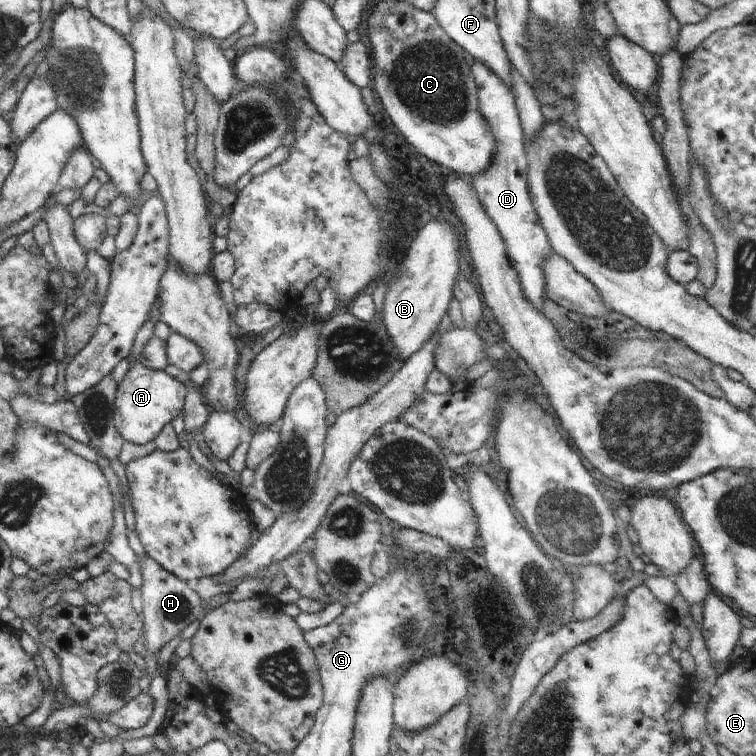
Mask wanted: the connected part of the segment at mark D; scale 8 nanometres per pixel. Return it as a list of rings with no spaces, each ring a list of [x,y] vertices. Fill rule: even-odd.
[[[472,59],[470,63],[480,102],[479,112],[490,124],[492,134],[496,138],[496,156],[492,160],[492,168],[488,168],[486,172],[480,172],[478,176],[472,176],[469,181],[485,214],[488,214],[498,236],[504,242],[506,256],[510,260],[512,270],[518,276],[518,284],[520,284],[520,292],[524,294],[524,300],[528,300],[528,304],[532,304],[536,312],[542,313],[544,302],[548,299],[544,262],[548,260],[548,256],[554,254],[554,250],[540,224],[540,216],[536,214],[536,208],[530,200],[526,140],[520,118],[512,93],[506,88],[506,84],[478,60]]]

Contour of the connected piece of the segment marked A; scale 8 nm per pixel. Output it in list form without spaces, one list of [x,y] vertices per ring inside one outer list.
[[[140,360],[132,363],[126,377],[119,383],[116,392],[112,424],[123,440],[134,444],[146,444],[159,436],[164,426],[180,416],[184,410],[185,397],[188,390],[184,383],[166,374],[165,371],[154,371],[140,364]]]

